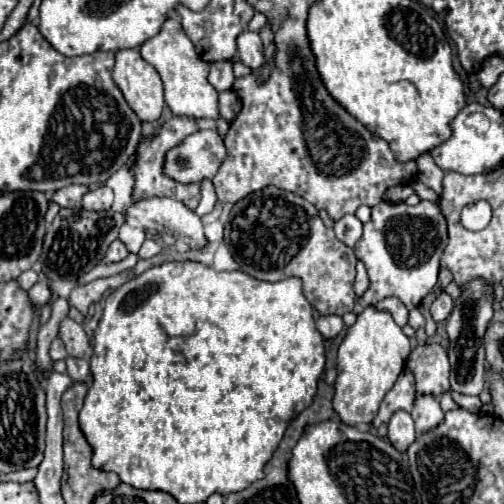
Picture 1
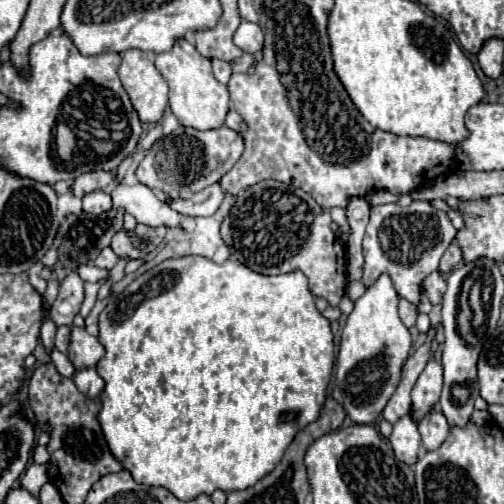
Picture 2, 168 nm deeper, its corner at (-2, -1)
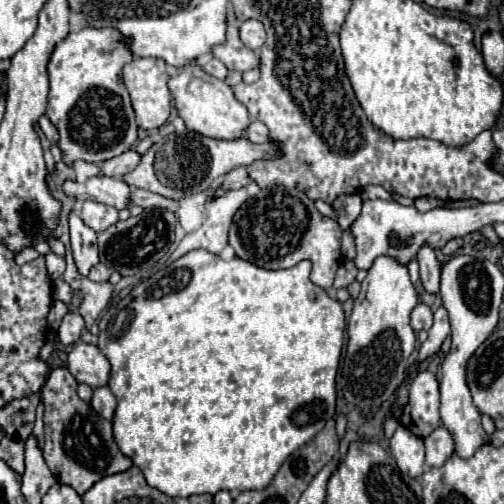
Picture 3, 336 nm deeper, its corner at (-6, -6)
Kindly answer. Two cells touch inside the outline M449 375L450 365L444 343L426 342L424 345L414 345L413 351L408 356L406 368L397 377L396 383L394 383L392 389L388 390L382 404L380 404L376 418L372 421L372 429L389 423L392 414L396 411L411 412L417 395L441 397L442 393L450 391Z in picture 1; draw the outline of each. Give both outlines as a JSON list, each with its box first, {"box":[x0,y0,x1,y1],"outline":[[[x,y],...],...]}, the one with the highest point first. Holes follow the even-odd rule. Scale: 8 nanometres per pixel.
[{"box":[406,343,450,397],"outline":[[[444,343],[414,345],[406,368],[414,374],[417,395],[441,397],[442,393],[450,391],[450,365]]]},{"box":[372,368,416,429],"outline":[[[404,368],[402,374],[397,377],[392,389],[388,390],[376,418],[372,421],[372,429],[387,424],[396,411],[409,411],[413,409],[416,400],[415,377],[411,370]]]}]

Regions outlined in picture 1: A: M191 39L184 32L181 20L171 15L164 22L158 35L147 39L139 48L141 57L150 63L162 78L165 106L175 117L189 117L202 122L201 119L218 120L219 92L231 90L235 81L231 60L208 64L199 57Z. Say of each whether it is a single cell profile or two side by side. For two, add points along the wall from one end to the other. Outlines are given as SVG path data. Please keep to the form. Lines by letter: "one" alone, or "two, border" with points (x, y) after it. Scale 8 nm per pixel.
A: two, border (210, 64), (207, 78), (218, 92)

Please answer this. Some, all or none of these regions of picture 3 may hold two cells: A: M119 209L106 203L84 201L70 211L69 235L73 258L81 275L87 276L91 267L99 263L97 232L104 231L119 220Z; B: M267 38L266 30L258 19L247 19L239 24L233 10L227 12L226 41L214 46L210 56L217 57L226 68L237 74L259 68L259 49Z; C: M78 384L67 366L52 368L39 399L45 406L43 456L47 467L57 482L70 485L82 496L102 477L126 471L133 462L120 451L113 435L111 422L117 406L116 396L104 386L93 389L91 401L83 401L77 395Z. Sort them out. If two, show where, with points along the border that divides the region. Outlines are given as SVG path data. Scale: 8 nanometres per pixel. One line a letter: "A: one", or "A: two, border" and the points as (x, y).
A: two, border (79, 206), (80, 217), (96, 232)
B: two, border (239, 24), (238, 37), (257, 53)
C: two, border (90, 402), (90, 405), (110, 422)

